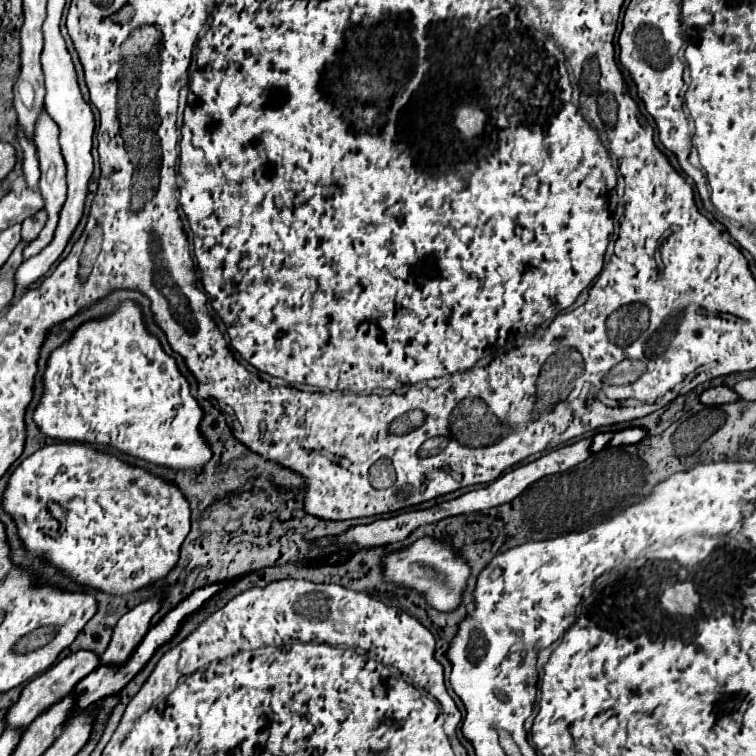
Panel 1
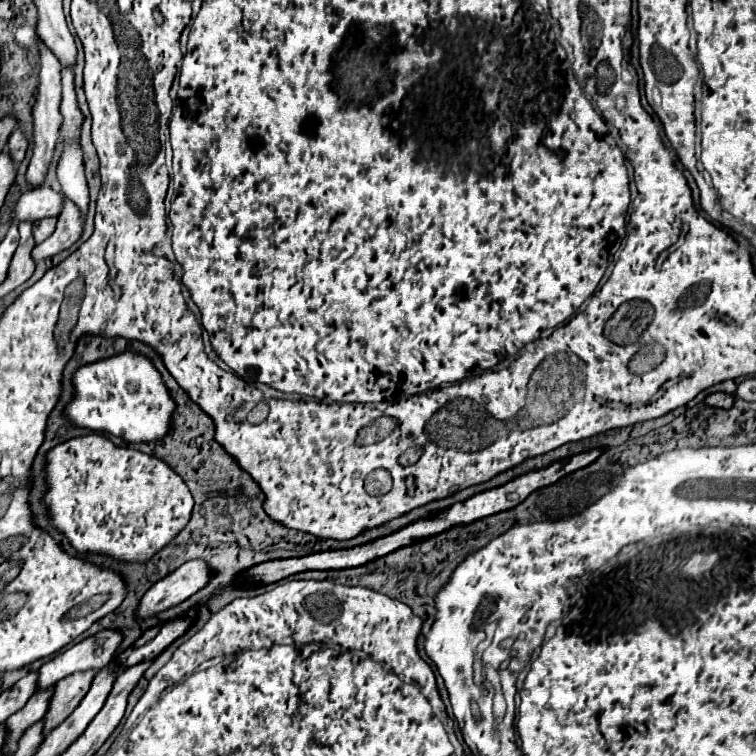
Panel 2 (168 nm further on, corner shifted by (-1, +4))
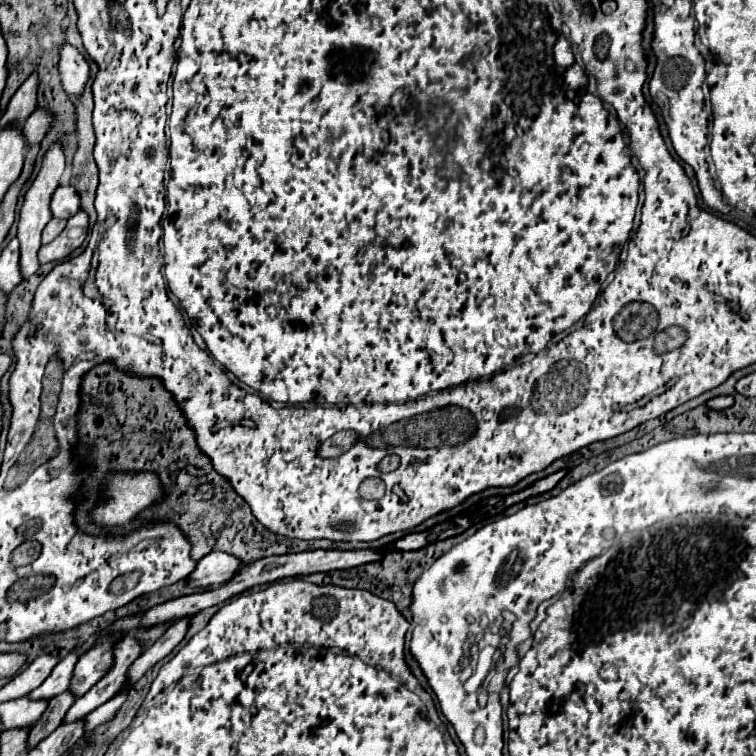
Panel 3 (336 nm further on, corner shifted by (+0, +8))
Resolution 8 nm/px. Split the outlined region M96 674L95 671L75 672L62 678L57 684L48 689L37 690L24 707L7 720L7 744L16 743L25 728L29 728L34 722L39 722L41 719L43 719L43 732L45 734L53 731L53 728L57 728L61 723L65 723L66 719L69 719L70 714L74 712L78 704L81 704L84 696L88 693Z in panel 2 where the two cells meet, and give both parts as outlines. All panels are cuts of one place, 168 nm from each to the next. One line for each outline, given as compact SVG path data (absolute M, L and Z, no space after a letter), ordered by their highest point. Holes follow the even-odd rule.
M95 671L75 672L62 678L55 684L55 691L49 702L46 715L43 716L43 732L53 731L69 719L78 704L84 699L92 685Z
M55 685L48 689L37 690L24 707L7 720L7 744L16 743L19 737L22 736L25 728L29 728L34 722L39 722L43 719L47 708L49 708L49 702L52 699L54 691Z

